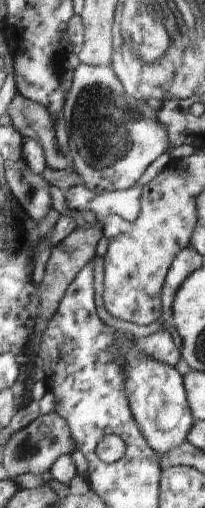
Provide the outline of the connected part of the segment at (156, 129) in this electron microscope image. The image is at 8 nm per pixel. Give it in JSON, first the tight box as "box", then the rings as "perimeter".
{"box":[63,64,167,193],"perimeter":[[[79,64],[73,73],[72,86],[66,94],[63,105],[63,121],[67,130],[67,145],[69,146],[69,160],[73,169],[78,173],[85,187],[95,193],[107,193],[107,191],[125,190],[133,187],[143,175],[147,167],[163,153],[167,152],[167,129],[161,125],[155,117],[155,111],[145,101],[135,99],[129,94],[125,95],[123,86],[113,68],[88,66]]]}

